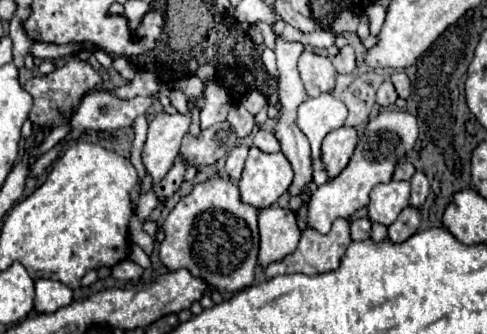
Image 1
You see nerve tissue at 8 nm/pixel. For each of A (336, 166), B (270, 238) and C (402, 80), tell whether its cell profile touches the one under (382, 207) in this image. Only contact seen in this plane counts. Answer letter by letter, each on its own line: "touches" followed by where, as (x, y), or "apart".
A: apart
B: apart
C: apart

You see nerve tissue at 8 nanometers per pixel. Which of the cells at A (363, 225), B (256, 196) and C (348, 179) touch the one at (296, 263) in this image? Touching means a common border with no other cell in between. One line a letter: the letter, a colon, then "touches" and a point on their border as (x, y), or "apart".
A: touches (350, 232)
B: apart
C: touches (330, 227)

